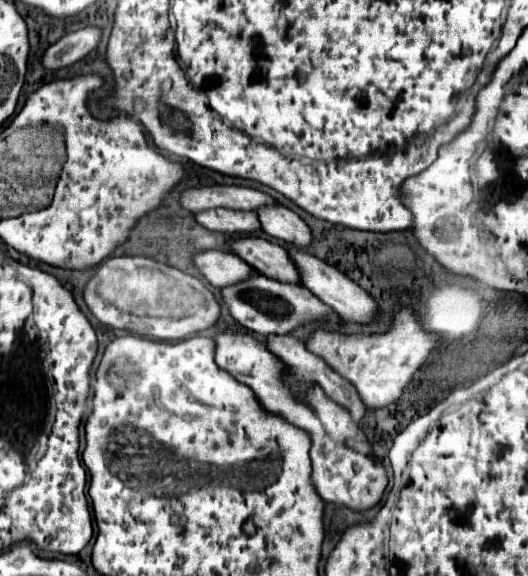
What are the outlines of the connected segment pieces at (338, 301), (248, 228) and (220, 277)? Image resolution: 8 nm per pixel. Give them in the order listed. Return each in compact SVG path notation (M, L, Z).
M287 245L287 251L289 251L289 257L293 259L297 271L299 271L299 279L301 279L301 285L307 287L315 297L319 297L325 305L329 305L333 311L337 311L341 317L349 319L349 321L355 321L355 323L367 323L375 313L377 313L377 305L375 301L367 295L367 291L363 291L355 281L351 281L345 273L341 273L339 269L327 265L325 261L317 259L315 255L309 255L301 249L295 249L291 245Z
M207 209L193 213L195 221L209 231L223 235L251 235L261 231L255 211L235 211L235 209Z
M209 249L209 251L193 253L191 263L201 271L201 275L213 287L233 285L233 283L257 273L253 267L249 267L237 255L221 251L221 249Z

